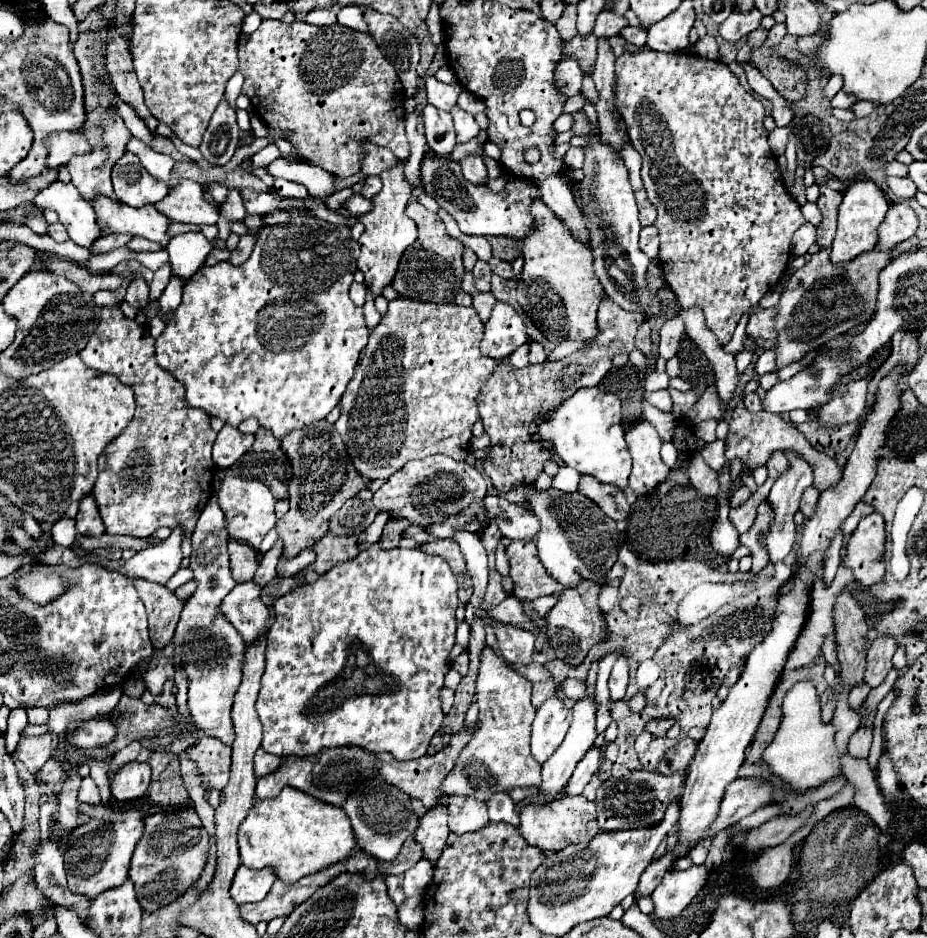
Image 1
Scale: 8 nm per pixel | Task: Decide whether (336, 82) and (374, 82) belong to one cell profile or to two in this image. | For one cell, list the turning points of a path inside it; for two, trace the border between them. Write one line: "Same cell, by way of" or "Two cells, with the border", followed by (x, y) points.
Same cell, by way of (357, 74)

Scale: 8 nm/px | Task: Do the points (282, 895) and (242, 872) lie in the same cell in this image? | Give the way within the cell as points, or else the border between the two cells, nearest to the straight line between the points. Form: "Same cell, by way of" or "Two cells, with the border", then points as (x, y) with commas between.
Two cells, with the border (240, 907), (245, 904), (262, 902), (271, 891), (275, 880), (278, 879)

